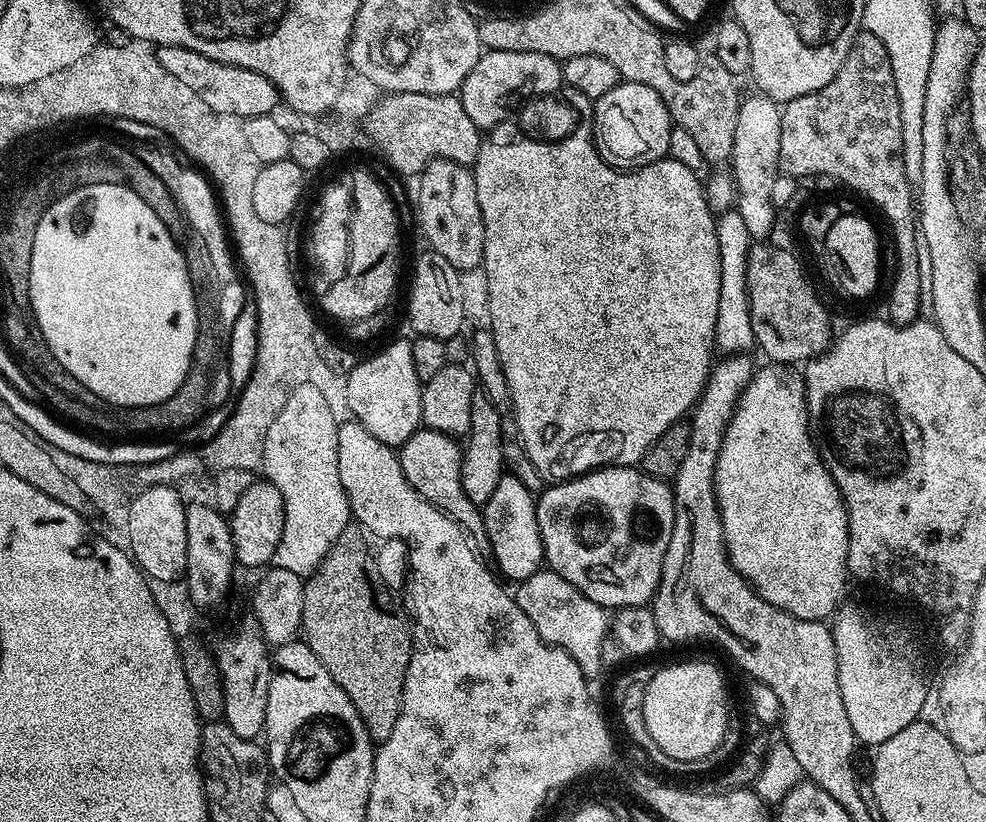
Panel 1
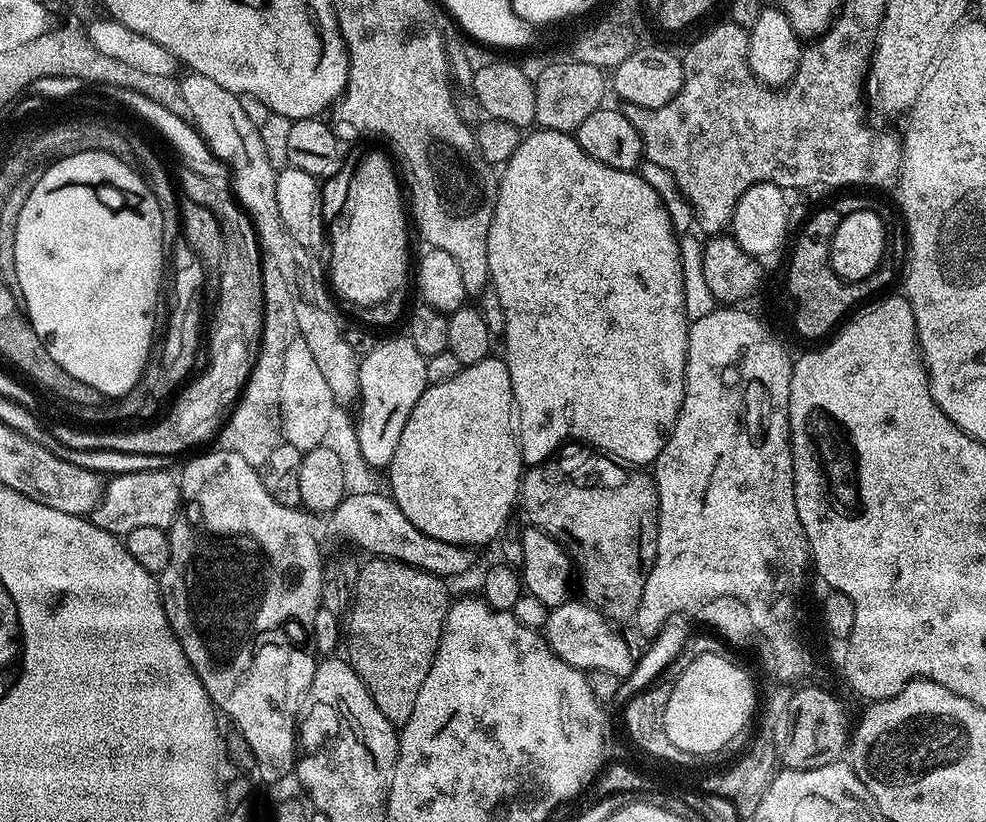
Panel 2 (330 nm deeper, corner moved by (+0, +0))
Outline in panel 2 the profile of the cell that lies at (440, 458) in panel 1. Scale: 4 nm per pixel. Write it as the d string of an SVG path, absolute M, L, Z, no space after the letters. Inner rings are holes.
M489 354L482 362L474 362L465 366L455 378L450 378L450 382L438 382L429 384L424 389L422 398L410 410L410 418L406 418L406 426L402 426L402 438L398 438L398 450L394 450L394 458L389 462L386 469L388 475L388 484L390 495L395 500L396 505L414 522L422 534L430 534L430 538L438 538L442 542L454 542L455 544L467 544L477 546L476 544L488 544L497 539L503 533L506 525L509 523L508 515L518 504L520 495L520 478L522 475L522 457L520 454L520 445L518 443L518 432L514 427L514 405L512 403L512 387L510 386L510 370L503 359Z

